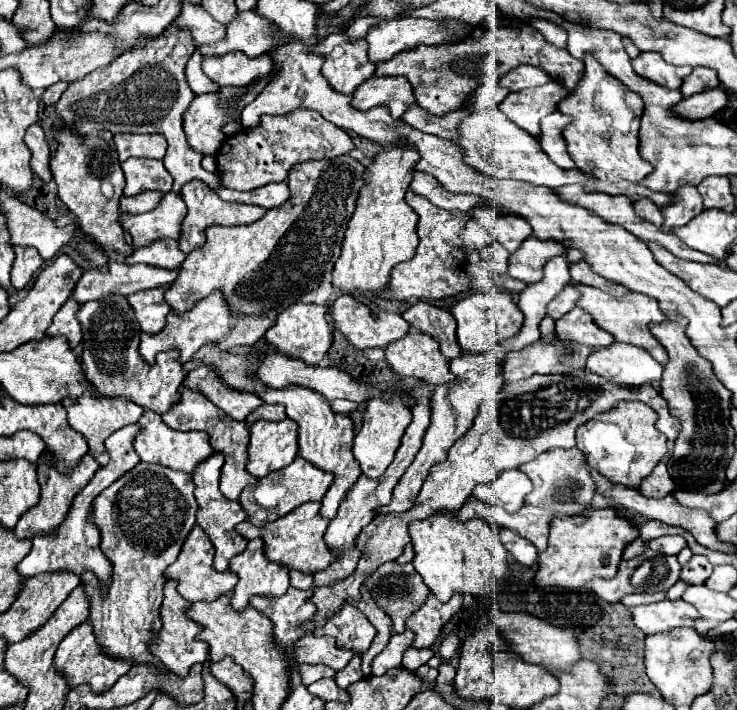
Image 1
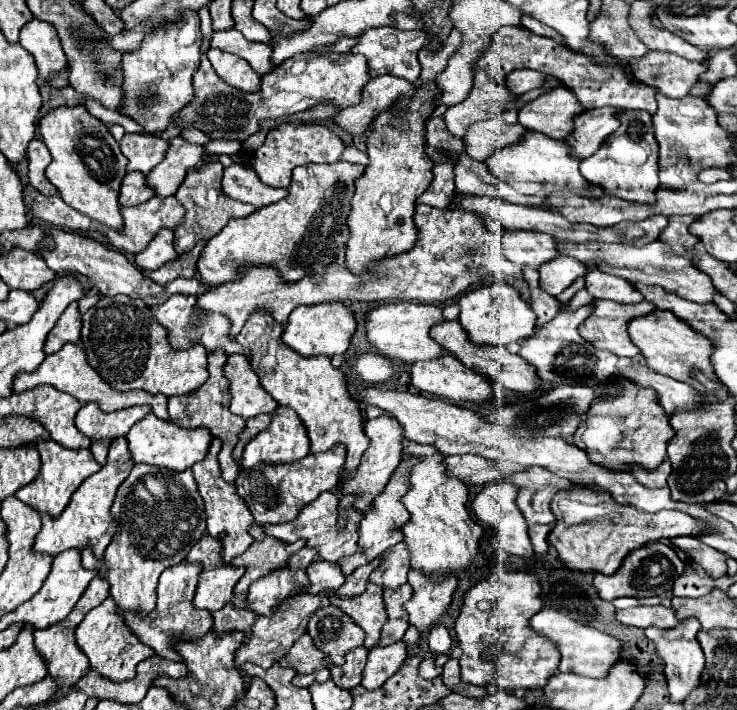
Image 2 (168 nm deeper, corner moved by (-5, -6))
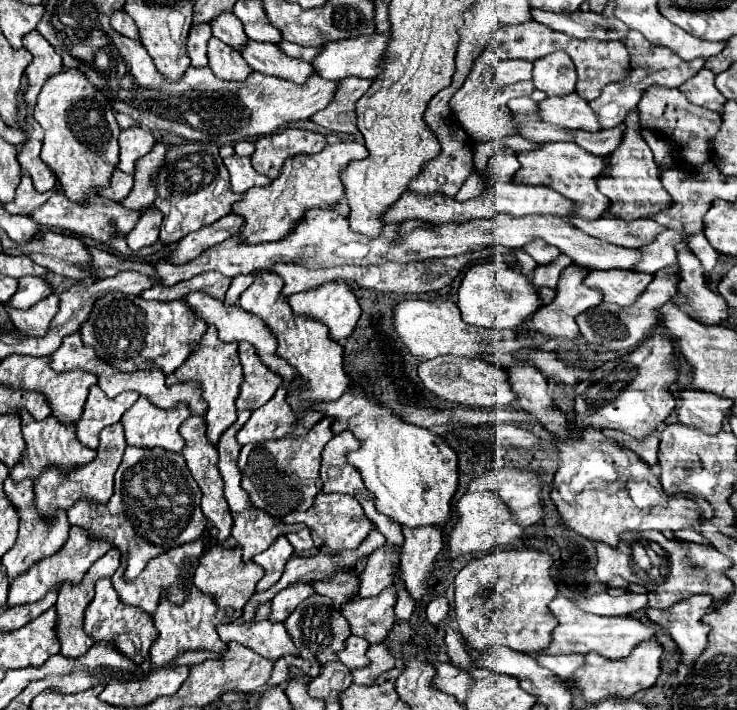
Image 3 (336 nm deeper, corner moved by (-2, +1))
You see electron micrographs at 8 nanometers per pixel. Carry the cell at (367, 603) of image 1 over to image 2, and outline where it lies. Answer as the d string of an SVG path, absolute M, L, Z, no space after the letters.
M368 583L366 591L358 597L344 599L344 597L332 595L330 601L332 601L332 605L340 607L346 615L350 615L354 619L354 623L358 623L366 631L364 647L368 647L368 651L378 645L380 631L388 619L384 603L382 603L382 587Z

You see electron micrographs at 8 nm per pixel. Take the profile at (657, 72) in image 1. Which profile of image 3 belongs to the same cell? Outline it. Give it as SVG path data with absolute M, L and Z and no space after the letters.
M629 30L629 34L623 40L623 44L625 44L625 48L629 52L629 64L631 64L629 76L622 82L606 85L602 89L601 95L590 103L591 108L597 114L597 118L599 118L601 128L615 128L617 124L621 124L625 120L629 110L637 110L637 104L639 104L645 88L649 88L649 86L679 88L683 82L693 78L705 64L703 58L697 58L693 62L685 62L675 52L671 52L669 48L651 46L645 40L645 36L641 36L641 32L633 32L633 30Z

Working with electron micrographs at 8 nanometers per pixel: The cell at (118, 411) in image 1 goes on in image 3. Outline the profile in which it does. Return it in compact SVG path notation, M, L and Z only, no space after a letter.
M93 386L89 390L83 416L77 422L77 438L87 448L99 446L99 432L105 426L111 426L121 420L123 412L131 408L137 402L137 392L121 392L115 398L107 398L99 386Z

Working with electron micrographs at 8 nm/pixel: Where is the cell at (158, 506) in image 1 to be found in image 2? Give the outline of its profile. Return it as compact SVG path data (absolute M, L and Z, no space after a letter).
M136 465L116 493L112 517L118 523L118 531L106 547L104 559L96 561L96 557L90 555L92 551L84 551L82 565L86 569L96 569L98 575L110 583L110 597L120 615L132 611L144 617L152 607L156 607L156 585L160 573L166 567L182 563L188 551L206 533L204 503L192 471L188 469L178 473L156 465Z

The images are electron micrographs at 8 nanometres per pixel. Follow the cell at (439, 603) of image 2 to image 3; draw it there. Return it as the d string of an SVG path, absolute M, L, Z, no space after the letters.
M437 526L425 528L401 528L405 544L401 550L401 580L407 586L411 598L419 600L431 584L427 582L437 554L443 548L443 532Z

